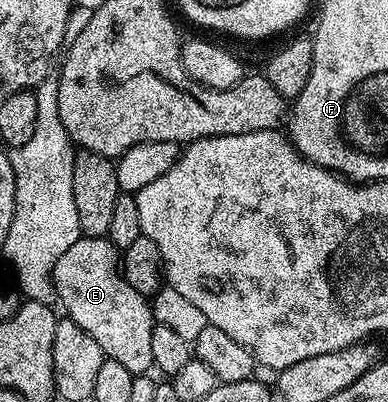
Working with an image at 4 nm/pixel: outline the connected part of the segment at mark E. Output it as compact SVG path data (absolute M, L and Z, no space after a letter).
M81 237L74 241L74 245L70 245L62 257L58 257L52 270L52 281L56 284L59 306L64 306L63 314L86 329L94 341L98 341L105 357L119 361L124 368L130 369L133 377L147 375L153 370L150 350L150 333L154 326L152 308L145 296L130 289L122 270L121 252L107 237Z

